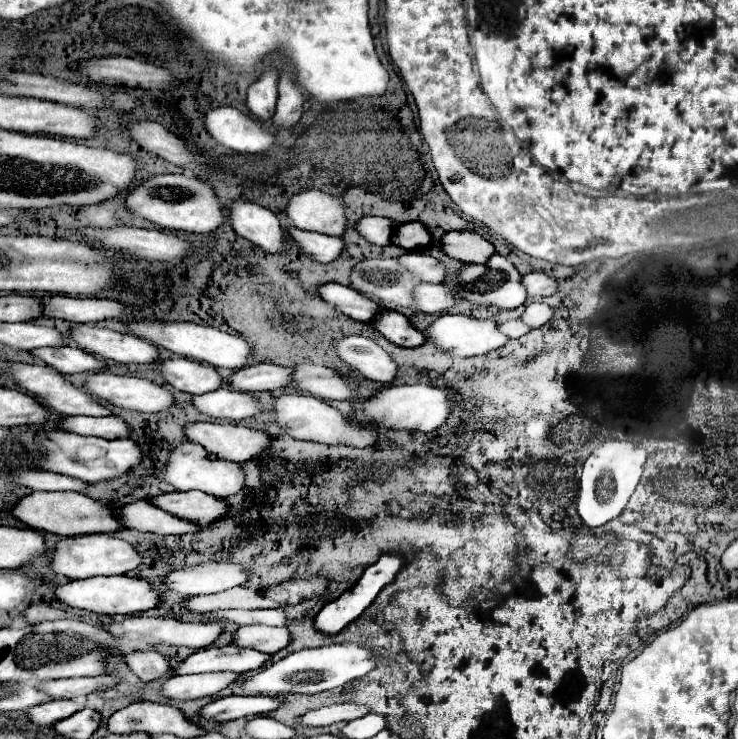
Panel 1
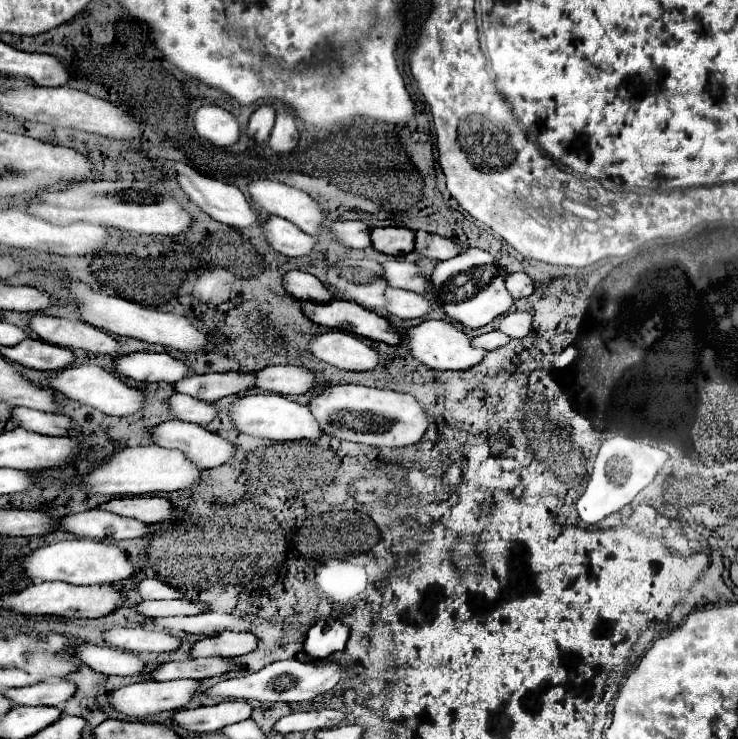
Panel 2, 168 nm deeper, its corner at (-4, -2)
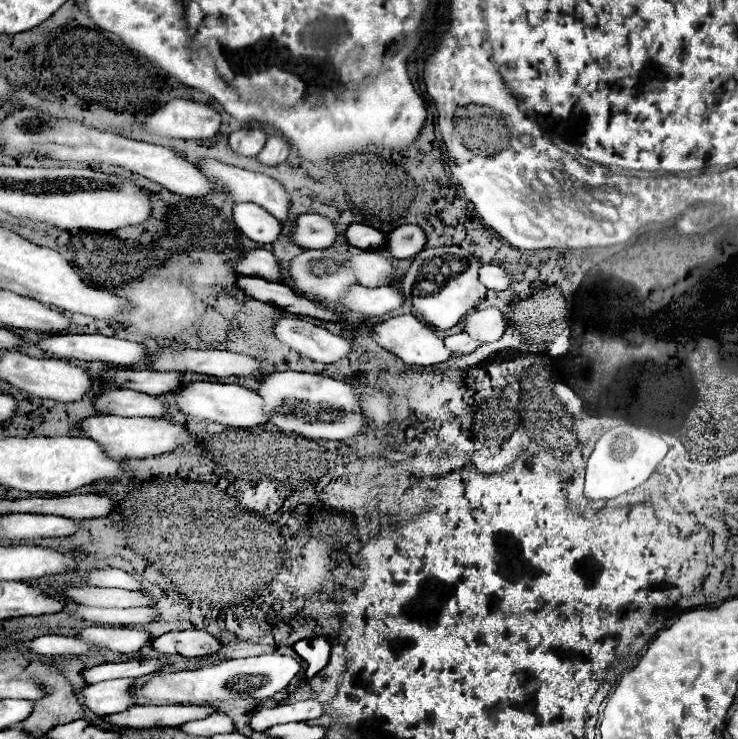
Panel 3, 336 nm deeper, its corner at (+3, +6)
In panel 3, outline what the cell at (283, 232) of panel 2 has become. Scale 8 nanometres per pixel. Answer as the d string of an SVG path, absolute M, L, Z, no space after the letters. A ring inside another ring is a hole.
M238 203L232 207L236 227L256 243L274 243L280 235L280 221L258 205Z

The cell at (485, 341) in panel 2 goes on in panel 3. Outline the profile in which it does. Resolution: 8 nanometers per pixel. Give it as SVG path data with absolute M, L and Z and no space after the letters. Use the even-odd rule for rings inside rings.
M462 331L462 333L456 333L456 335L444 337L444 345L448 345L454 355L466 355L466 353L472 353L480 343L476 343L476 339L468 337L468 333Z

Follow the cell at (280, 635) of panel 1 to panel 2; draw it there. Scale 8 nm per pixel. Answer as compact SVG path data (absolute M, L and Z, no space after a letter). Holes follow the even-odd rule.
M223 631L213 637L205 637L191 647L191 657L241 657L259 647L259 639L253 633Z

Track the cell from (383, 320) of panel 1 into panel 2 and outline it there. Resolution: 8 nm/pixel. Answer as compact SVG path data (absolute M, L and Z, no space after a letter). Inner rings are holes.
M301 301L303 313L319 325L333 327L339 331L349 331L373 341L383 341L387 345L399 345L401 335L395 325L391 325L385 317L359 307L357 303L347 301L331 301L331 303L309 303Z

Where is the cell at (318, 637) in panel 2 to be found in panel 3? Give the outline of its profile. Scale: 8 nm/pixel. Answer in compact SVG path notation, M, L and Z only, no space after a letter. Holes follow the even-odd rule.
M324 637L316 639L302 639L294 645L294 651L306 661L306 673L304 679L310 681L320 669L326 667L330 657L330 643Z

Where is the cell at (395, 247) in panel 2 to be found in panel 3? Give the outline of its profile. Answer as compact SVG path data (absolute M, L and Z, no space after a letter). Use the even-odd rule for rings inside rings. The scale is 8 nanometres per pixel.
M350 225L344 231L346 241L358 249L382 249L386 245L386 235L368 225Z

